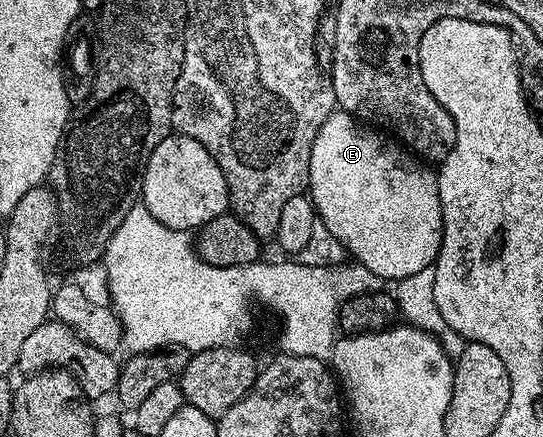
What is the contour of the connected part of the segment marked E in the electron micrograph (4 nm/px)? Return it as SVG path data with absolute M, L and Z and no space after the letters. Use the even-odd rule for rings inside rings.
M336 110L332 112L329 118L325 118L325 122L321 126L321 130L317 130L317 138L313 142L313 150L309 158L309 182L307 183L311 203L315 206L315 214L317 220L329 228L333 237L337 238L355 260L367 272L372 272L375 276L380 276L383 280L394 282L401 278L409 278L409 274L417 274L417 270L425 270L434 265L439 247L441 246L441 238L443 237L443 219L441 218L441 198L439 197L439 177L434 171L431 172L427 168L428 165L422 159L416 158L400 141L394 138L388 138L382 131L376 130L374 127L368 126L355 117L349 115L348 112Z

